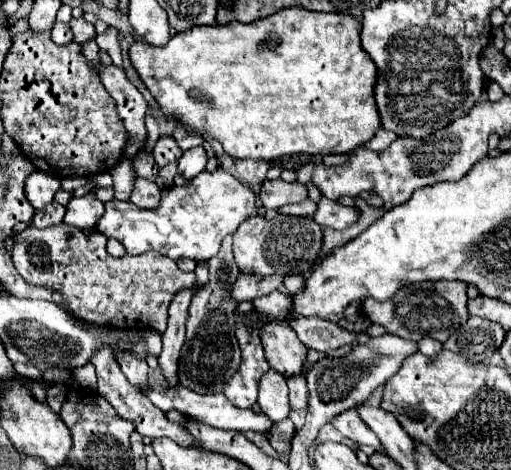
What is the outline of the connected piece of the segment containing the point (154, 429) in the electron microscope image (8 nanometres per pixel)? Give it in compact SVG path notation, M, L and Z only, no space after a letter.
M106 345L92 357L92 363L96 365L96 375L98 375L98 387L96 387L96 391L98 391L104 399L108 399L108 401L112 403L112 407L116 409L116 413L118 413L122 419L132 421L132 423L136 425L136 431L138 431L142 437L152 437L152 439L156 439L156 437L168 437L168 439L180 443L182 447L202 449L200 443L198 443L198 439L192 437L192 433L190 433L188 429L184 429L180 423L168 421L164 411L160 411L160 409L158 409L156 405L152 405L152 403L148 403L148 399L144 399L144 395L142 395L134 385L130 385L130 383L126 381L124 373L120 371L118 363L116 363L114 357L112 357L112 351L110 351Z

